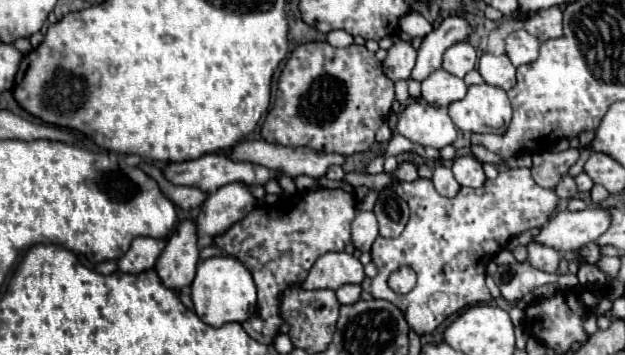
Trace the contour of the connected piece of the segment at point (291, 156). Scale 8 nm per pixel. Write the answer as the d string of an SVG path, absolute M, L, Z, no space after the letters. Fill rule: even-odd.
M242 141L228 157L232 161L248 161L282 171L292 179L300 175L324 177L330 165L344 163L344 155L322 155L320 151L310 151L310 147L278 147L266 141Z

